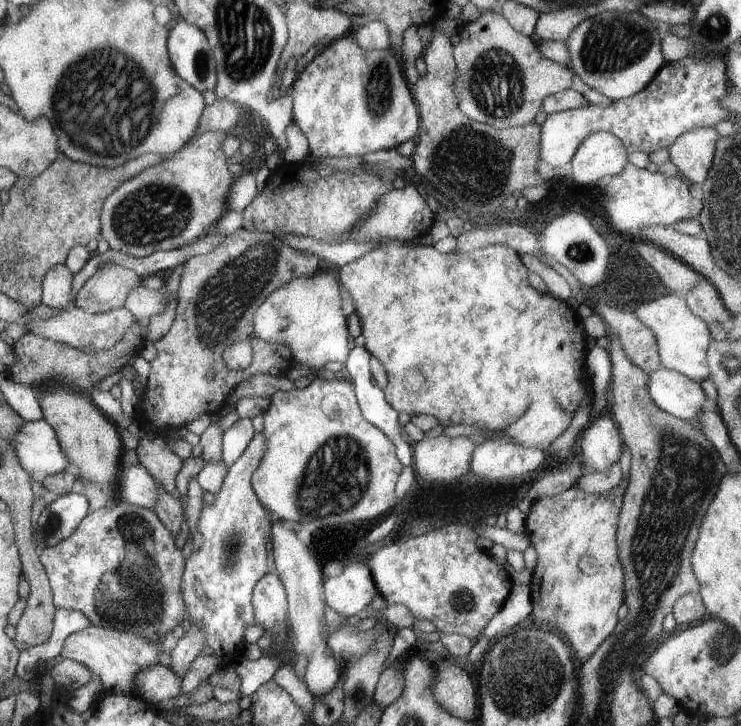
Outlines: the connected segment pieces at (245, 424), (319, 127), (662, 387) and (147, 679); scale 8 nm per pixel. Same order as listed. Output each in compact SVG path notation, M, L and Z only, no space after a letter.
M237 420L231 424L229 430L223 432L223 456L221 462L225 468L231 468L235 460L243 454L249 440L255 436L255 428L251 420Z
M349 32L349 34L345 34L345 36L337 38L337 40L333 40L333 42L329 42L329 44L325 44L325 46L317 52L317 56L301 70L301 74L297 74L295 82L287 88L287 92L289 92L289 96L293 98L293 112L291 112L293 124L297 124L297 128L303 132L303 136L305 136L307 142L309 142L309 154L315 156L317 160L323 160L323 158L361 158L361 156L367 154L367 152L397 148L397 144L401 144L401 142L405 142L405 140L413 140L413 136L419 134L419 132L417 132L417 126L421 126L421 116L417 116L419 110L415 110L415 104L413 104L413 100L411 100L411 96L409 96L409 88L407 88L407 84L405 84L405 80L403 80L403 76L401 76L397 58L395 58L391 52L365 52L365 50L355 42L353 32Z
M663 368L649 374L647 388L655 406L691 424L701 414L703 402L707 398L697 382L693 382L691 378L679 372L671 372Z
M157 664L137 674L137 688L133 690L133 694L139 696L145 704L159 708L163 702L181 696L181 680L183 678L177 676L171 668Z

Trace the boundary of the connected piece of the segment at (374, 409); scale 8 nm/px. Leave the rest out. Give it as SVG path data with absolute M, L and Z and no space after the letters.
M353 346L351 352L349 352L349 358L347 358L347 362L345 362L345 370L347 370L349 378L351 378L351 384L355 386L355 394L357 394L361 412L363 412L363 416L365 416L365 420L367 420L369 424L377 426L379 430L383 430L383 434L387 434L387 436L391 438L393 448L395 448L395 458L397 458L397 462L403 464L403 466L411 466L413 456L411 456L411 448L409 448L409 444L407 444L407 434L405 434L403 428L399 428L399 424L397 424L397 414L399 414L399 412L393 410L393 408L385 402L383 390L381 390L377 384L371 382L373 376L371 376L371 364L369 364L369 360L371 360L371 354L369 354L369 350L367 350L365 346Z

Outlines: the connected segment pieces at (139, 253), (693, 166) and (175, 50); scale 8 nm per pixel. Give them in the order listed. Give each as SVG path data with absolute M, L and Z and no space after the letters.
M205 132L197 138L189 136L187 144L175 152L173 158L143 170L139 176L119 186L103 204L101 210L101 238L107 240L109 250L121 252L131 258L147 258L157 252L171 252L183 246L191 246L195 240L205 238L215 222L225 214L229 188L233 178L227 170L227 160L221 152L225 132Z
M697 128L681 134L671 144L667 150L669 160L679 170L683 180L691 184L701 184L707 180L717 140L721 140L721 136L715 132L715 128Z
M179 20L169 34L167 50L179 78L201 94L213 94L217 88L217 62L203 30Z

